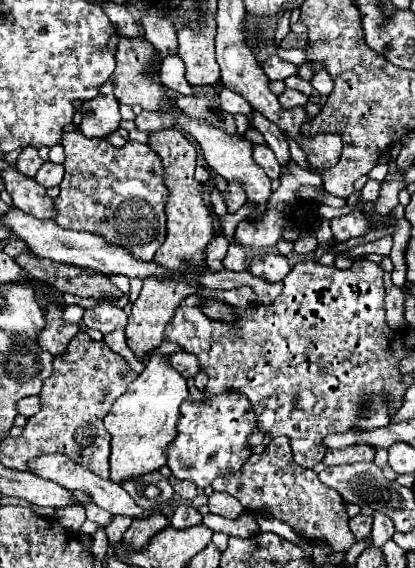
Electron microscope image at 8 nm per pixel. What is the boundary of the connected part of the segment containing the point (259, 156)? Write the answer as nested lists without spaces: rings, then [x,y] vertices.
[[[255,145],[253,147],[253,157],[255,161],[263,167],[263,171],[267,173],[267,177],[273,181],[273,179],[279,179],[281,175],[281,165],[277,163],[273,151],[269,151],[269,147],[263,147],[263,145]]]

